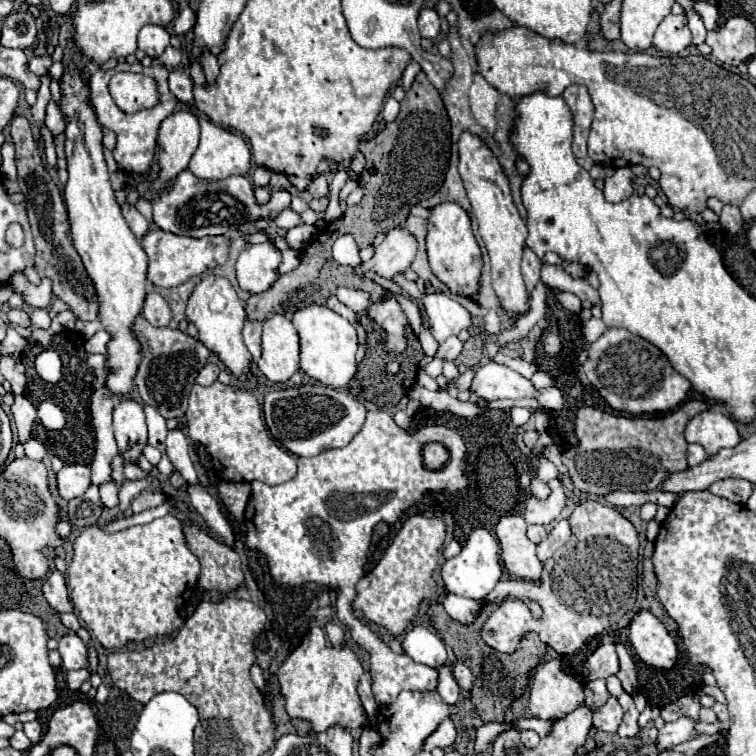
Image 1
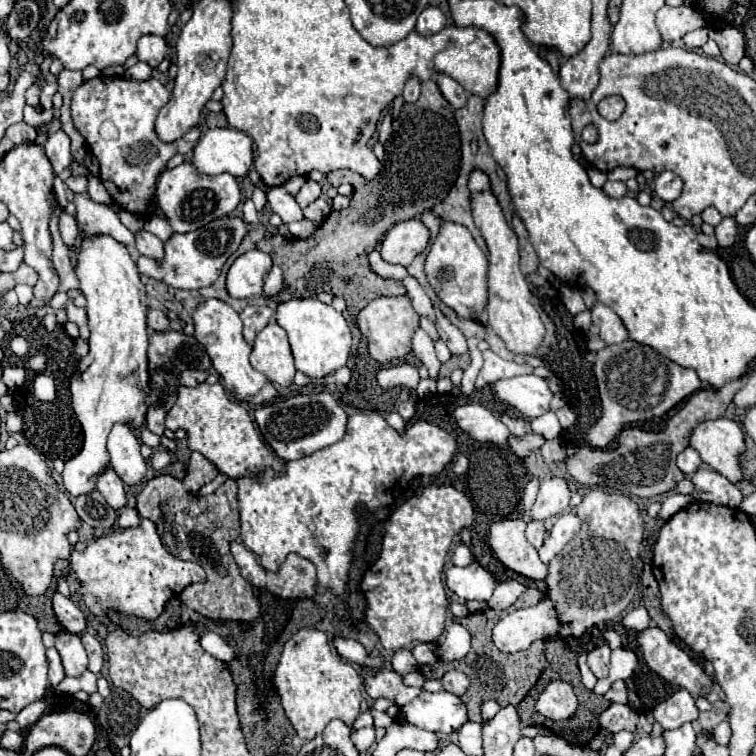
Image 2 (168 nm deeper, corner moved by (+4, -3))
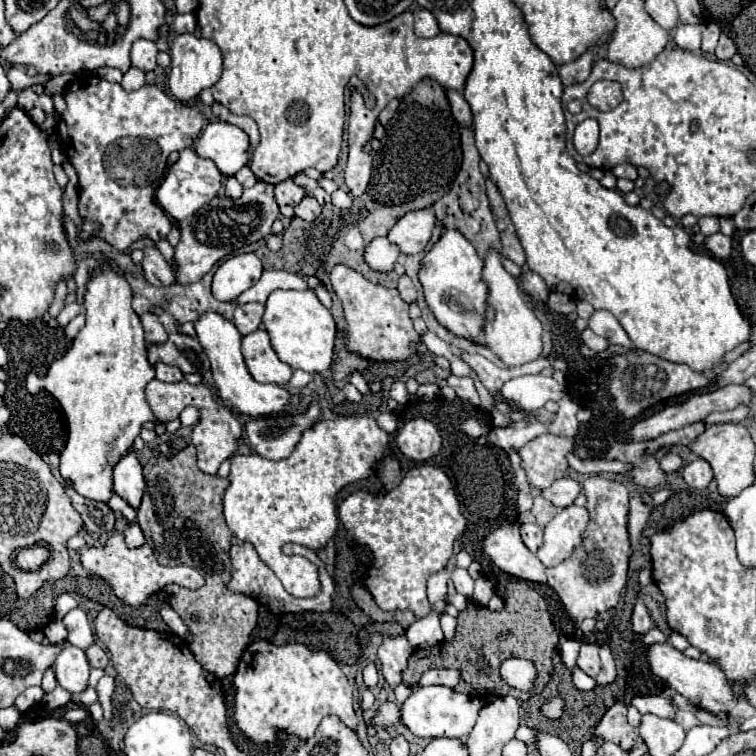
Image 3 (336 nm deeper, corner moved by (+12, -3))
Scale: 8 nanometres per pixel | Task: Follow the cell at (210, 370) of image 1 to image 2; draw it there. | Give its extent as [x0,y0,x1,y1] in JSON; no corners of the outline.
[180,370,206,386]

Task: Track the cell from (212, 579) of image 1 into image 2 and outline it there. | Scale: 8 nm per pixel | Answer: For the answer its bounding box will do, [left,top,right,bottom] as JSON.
[136,452,260,626]

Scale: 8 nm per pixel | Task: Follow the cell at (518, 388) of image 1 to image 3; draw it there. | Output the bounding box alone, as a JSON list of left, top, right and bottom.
[500,376,564,412]

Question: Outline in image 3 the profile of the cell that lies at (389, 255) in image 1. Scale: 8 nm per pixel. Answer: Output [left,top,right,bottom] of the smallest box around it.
[388,210,436,254]

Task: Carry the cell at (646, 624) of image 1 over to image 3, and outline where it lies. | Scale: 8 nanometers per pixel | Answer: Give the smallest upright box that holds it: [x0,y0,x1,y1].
[648,642,736,714]

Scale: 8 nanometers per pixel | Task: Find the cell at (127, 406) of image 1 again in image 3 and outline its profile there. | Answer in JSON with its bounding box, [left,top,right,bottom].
[114,450,146,508]

